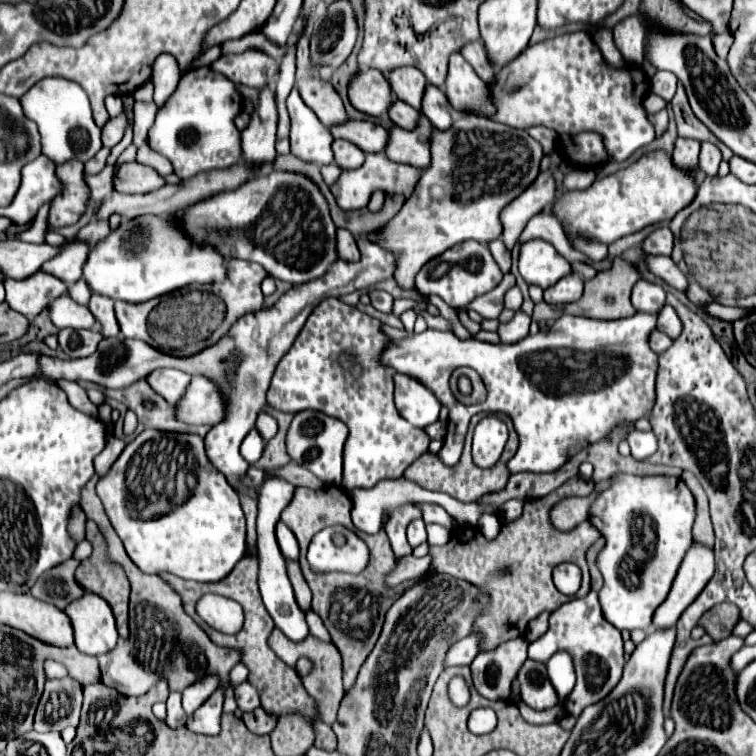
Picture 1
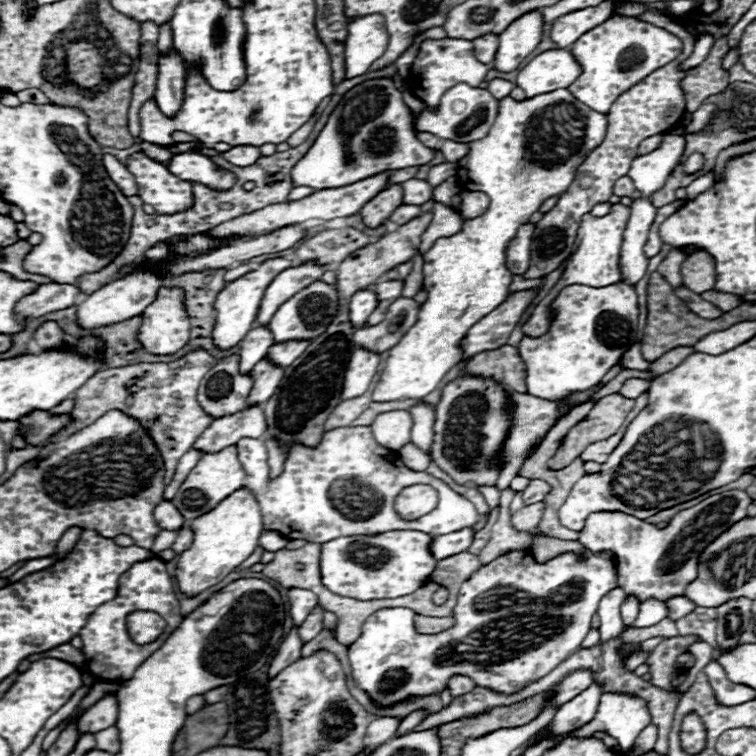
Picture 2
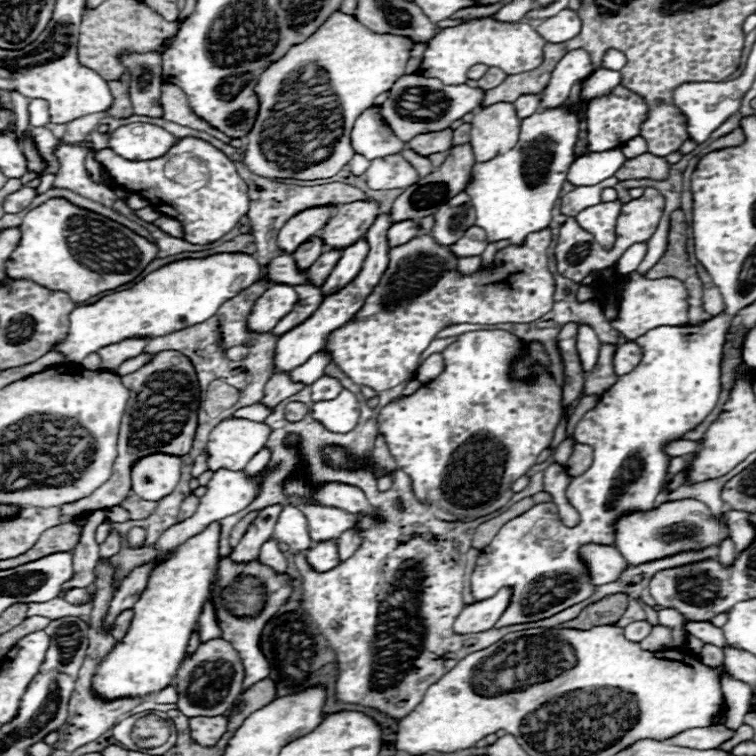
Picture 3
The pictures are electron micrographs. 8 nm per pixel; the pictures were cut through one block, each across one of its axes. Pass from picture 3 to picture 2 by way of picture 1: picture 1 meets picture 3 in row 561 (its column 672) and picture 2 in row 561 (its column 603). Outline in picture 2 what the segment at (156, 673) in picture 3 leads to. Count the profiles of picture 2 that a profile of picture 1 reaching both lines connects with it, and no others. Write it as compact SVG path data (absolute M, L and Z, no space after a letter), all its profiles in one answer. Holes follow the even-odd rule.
M240 488L230 494L214 512L206 512L206 516L198 516L198 520L188 522L194 542L188 550L178 556L176 580L184 594L194 596L206 590L208 586L218 584L224 576L228 576L238 564L242 564L258 546L258 538L264 530L258 500L252 496L248 488Z

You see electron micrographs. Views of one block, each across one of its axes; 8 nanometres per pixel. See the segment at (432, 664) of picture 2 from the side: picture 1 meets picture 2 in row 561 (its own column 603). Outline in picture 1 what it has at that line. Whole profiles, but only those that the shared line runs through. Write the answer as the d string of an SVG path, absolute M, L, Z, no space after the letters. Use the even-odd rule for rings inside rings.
M616 474L614 476L614 482L612 486L600 494L598 502L594 502L592 510L590 510L590 522L602 532L602 536L606 538L606 546L604 550L598 554L598 568L604 576L604 586L602 590L598 592L600 596L600 606L602 606L602 612L604 612L604 618L614 624L618 630L644 630L648 632L652 628L652 618L654 618L654 612L656 608L664 602L664 598L668 596L668 590L670 590L670 584L686 556L686 550L692 546L692 526L694 526L694 518L696 518L696 504L694 504L694 496L692 492L684 486L684 482L680 478L672 478L672 476L630 476L630 474Z

